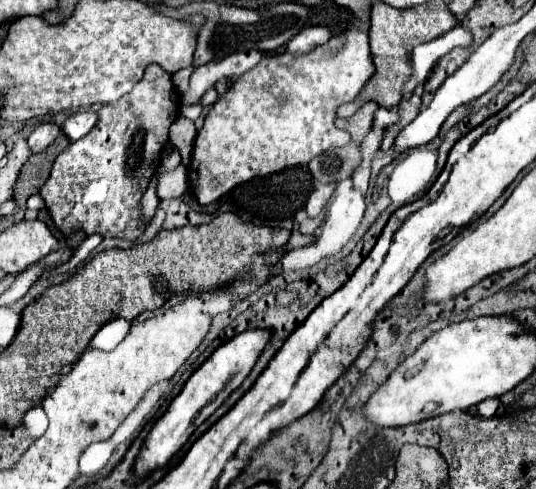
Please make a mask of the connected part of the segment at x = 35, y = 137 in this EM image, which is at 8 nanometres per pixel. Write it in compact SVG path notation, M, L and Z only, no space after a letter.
M43 124L37 126L27 139L29 148L33 154L43 152L43 148L47 148L59 134L59 126L57 124Z

